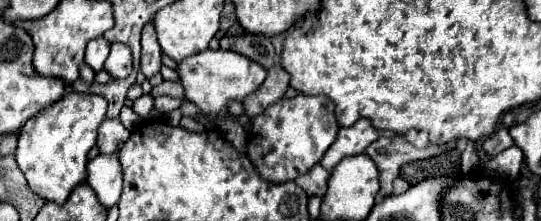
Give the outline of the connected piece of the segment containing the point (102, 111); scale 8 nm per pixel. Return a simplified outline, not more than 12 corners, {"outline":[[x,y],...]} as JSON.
{"outline":[[70,91],[24,123],[16,161],[36,195],[62,205],[86,181],[106,117]]}

